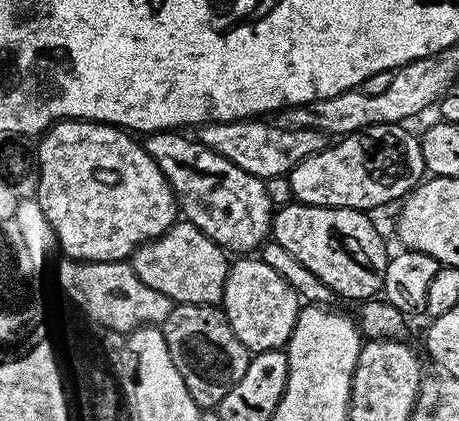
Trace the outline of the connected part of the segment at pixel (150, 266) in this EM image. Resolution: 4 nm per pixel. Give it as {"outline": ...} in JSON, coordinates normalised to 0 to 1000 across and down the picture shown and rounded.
{"outline":[[[412,527],[379,530],[353,561],[305,582],[288,610],[288,644],[301,653],[305,670],[314,670],[314,679],[331,679],[331,689],[349,689],[349,698],[357,698],[381,722],[481,724],[488,670],[501,648],[501,632],[503,620],[488,591]]]}

